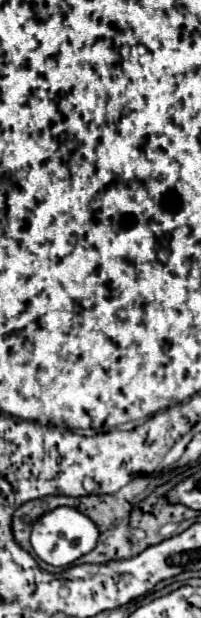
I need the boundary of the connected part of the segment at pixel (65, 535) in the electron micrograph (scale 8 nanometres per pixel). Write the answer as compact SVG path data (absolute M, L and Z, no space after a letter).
M58 507L50 513L44 513L32 527L32 547L36 555L54 565L54 567L66 567L80 559L82 555L89 553L96 547L100 532L95 523L80 511L72 507Z

